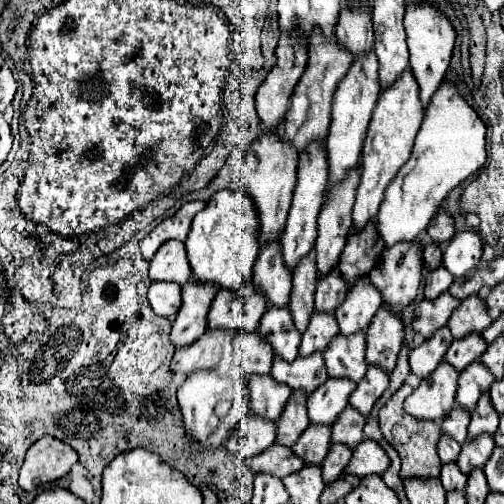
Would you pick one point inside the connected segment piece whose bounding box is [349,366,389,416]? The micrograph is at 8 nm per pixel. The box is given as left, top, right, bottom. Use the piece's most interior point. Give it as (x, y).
(375, 382)

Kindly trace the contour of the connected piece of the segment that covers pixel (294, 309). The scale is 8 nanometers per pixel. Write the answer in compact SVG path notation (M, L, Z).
M309 252L293 270L293 290L291 290L291 302L289 302L293 322L301 334L307 330L309 318L313 314L315 288L317 288L315 252Z

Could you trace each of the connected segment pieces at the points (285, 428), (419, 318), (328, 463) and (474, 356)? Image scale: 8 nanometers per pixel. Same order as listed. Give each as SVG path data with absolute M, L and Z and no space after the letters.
M293 392L289 402L285 404L285 410L277 422L277 438L275 442L281 446L291 448L293 442L301 436L301 432L309 426L307 408L305 408L305 392Z
M449 292L441 294L435 300L421 300L415 308L413 330L421 334L425 340L431 338L439 328L447 324L449 316L457 306L459 306L459 300L453 298Z
M333 444L333 446L329 448L329 454L327 454L325 462L321 464L323 482L325 482L325 484L335 482L335 480L343 474L343 470L345 470L345 466L347 466L349 458L351 458L351 450L349 450L347 446Z
M469 334L467 338L455 340L455 342L449 346L449 352L447 352L445 360L447 360L457 372L463 372L469 364L477 362L485 350L487 350L487 344L483 342L481 334Z

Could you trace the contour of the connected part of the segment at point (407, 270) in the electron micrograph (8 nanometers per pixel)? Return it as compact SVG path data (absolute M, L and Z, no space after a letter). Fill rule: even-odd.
M403 242L383 250L381 264L369 274L369 280L381 292L385 308L403 312L417 296L421 282L421 252L417 242Z

